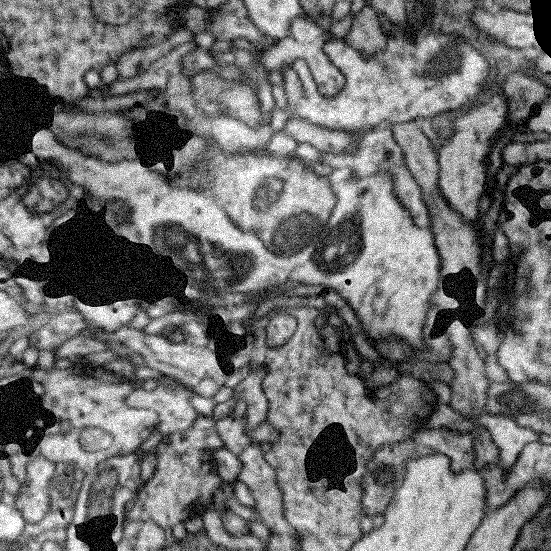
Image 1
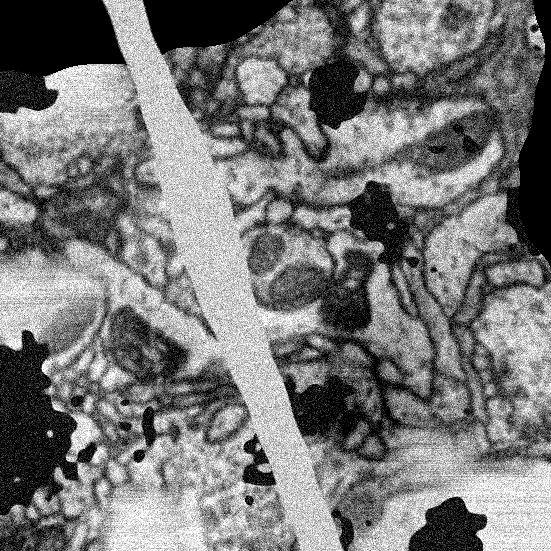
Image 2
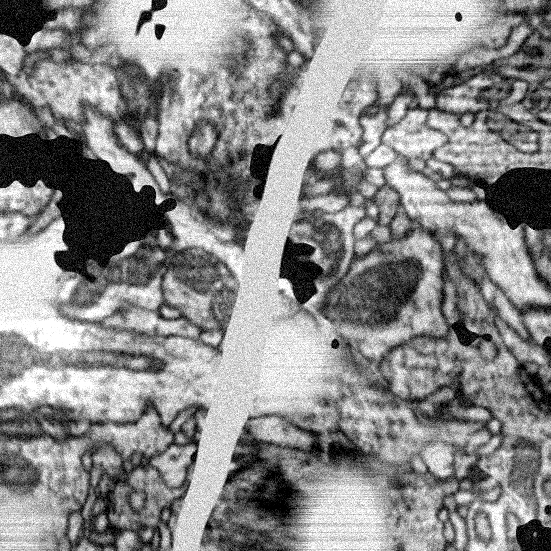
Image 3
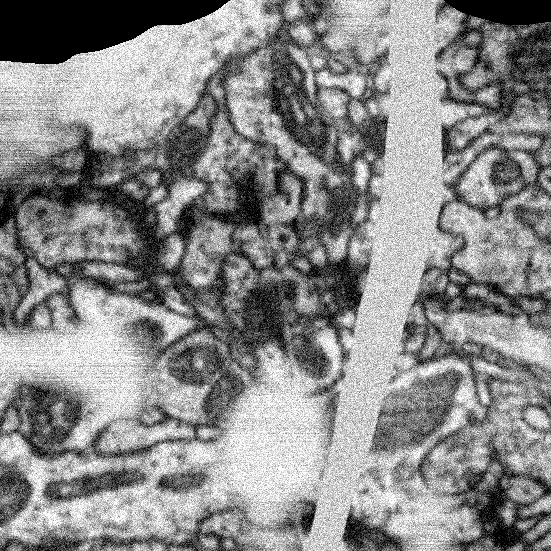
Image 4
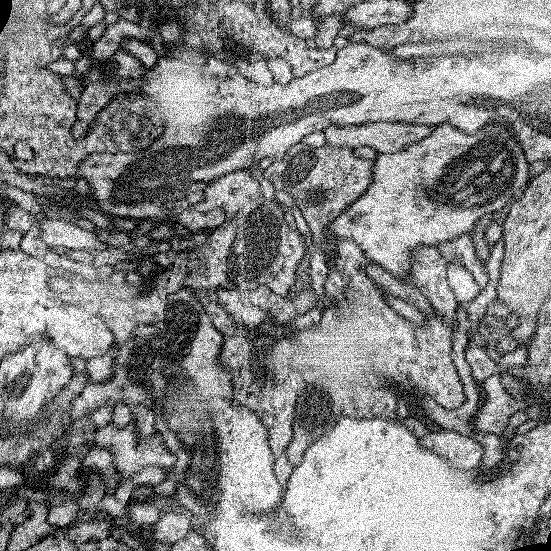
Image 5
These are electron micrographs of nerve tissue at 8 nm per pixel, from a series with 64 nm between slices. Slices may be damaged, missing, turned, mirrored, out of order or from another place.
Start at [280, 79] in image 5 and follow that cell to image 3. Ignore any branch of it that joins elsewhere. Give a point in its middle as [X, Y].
[272, 430]

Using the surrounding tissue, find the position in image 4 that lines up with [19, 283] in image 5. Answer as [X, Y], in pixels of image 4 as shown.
[525, 267]

